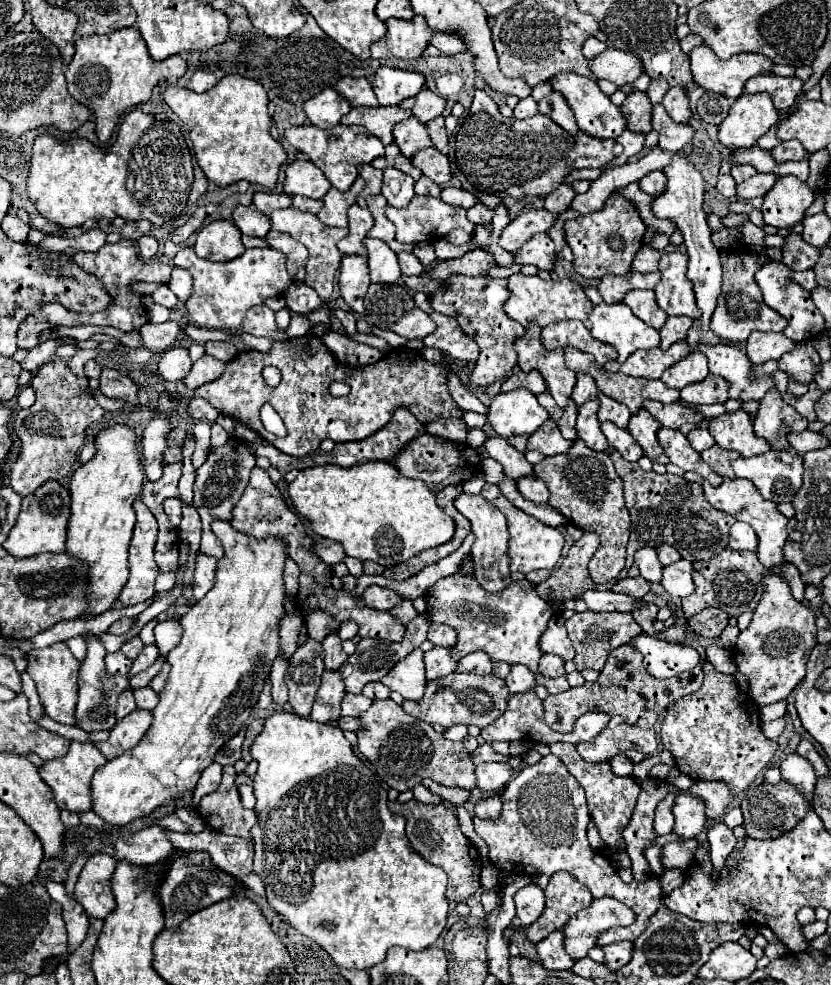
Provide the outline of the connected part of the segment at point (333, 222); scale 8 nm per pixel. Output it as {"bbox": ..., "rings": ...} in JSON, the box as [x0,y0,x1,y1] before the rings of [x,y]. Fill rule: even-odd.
{"bbox":[317,176,365,228],"rings":[[[359,176],[347,192],[331,188],[323,198],[323,208],[319,210],[317,218],[327,226],[347,228],[347,210],[349,210],[351,204],[355,204],[363,186],[365,186],[365,180]]]}

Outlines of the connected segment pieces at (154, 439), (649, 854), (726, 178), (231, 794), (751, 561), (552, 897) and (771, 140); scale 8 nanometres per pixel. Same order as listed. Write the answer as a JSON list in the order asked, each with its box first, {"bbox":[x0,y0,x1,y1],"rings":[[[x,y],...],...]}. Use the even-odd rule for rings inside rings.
[{"bbox":[141,416,177,482],"rings":[[[175,416],[171,420],[155,418],[153,422],[147,424],[147,428],[143,432],[143,458],[141,458],[141,464],[145,468],[147,480],[151,480],[151,482],[161,478],[161,472],[163,472],[161,456],[167,450],[167,434],[171,432],[175,422],[177,422]]]},{"bbox":[644,846,663,876],"rings":[[[651,846],[651,848],[647,848],[644,855],[647,858],[647,862],[649,862],[649,866],[651,866],[651,870],[653,870],[653,874],[659,876],[663,872],[663,866],[661,866],[661,848],[659,846]]]},{"bbox":[717,174,735,198],"rings":[[[719,174],[717,190],[721,192],[723,198],[733,198],[735,196],[735,180],[729,174]]]},{"bbox":[197,766,257,838],"rings":[[[225,766],[219,788],[199,802],[197,812],[205,820],[205,824],[211,826],[211,830],[215,832],[251,838],[251,828],[257,822],[257,814],[255,810],[243,808],[239,792],[235,788],[235,776],[235,768]]]},{"bbox":[681,548,805,618],"rings":[[[725,548],[725,550],[719,552],[719,554],[715,554],[709,562],[695,562],[695,564],[693,564],[695,592],[693,592],[691,596],[683,598],[683,602],[681,602],[683,616],[685,616],[685,618],[691,618],[691,616],[695,616],[697,612],[701,612],[701,610],[707,608],[707,606],[719,606],[719,608],[723,608],[723,610],[729,612],[729,614],[755,610],[755,606],[759,604],[761,594],[763,594],[761,578],[763,578],[763,576],[769,576],[769,574],[777,574],[777,576],[781,576],[783,580],[787,580],[793,598],[799,600],[799,602],[803,600],[805,584],[801,582],[799,570],[797,570],[791,562],[783,564],[783,568],[767,570],[763,564],[759,564],[755,552],[735,552],[735,550],[729,550],[729,548]]]},{"bbox":[517,872,593,944],"rings":[[[557,872],[551,876],[549,886],[545,888],[545,910],[535,920],[535,924],[529,926],[517,926],[523,936],[537,944],[539,940],[545,940],[551,932],[563,930],[567,920],[577,914],[579,910],[587,908],[593,902],[591,894],[583,884],[579,884],[573,878],[567,878],[565,874]]]},{"bbox":[757,126,781,150],"rings":[[[773,126],[765,136],[761,136],[759,140],[757,140],[757,146],[759,148],[767,148],[767,150],[771,150],[771,148],[775,148],[781,140],[777,138],[777,134],[775,134],[775,130],[777,130],[777,126]]]}]

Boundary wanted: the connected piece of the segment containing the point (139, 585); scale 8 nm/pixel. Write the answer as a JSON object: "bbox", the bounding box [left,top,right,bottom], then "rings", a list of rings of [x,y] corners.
{"bbox":[119,500,159,606],"rings":[[[135,500],[133,510],[137,514],[137,522],[129,546],[129,582],[125,584],[119,596],[123,606],[133,606],[151,598],[155,594],[153,586],[159,572],[153,560],[153,546],[157,540],[157,520],[141,500]]]}

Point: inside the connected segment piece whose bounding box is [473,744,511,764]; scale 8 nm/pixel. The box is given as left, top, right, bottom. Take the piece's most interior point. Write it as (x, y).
(485, 753)

